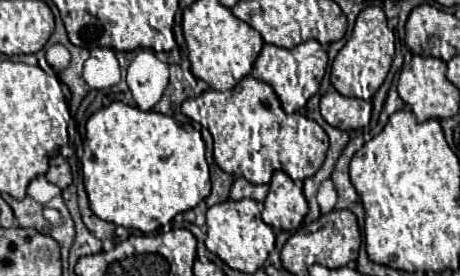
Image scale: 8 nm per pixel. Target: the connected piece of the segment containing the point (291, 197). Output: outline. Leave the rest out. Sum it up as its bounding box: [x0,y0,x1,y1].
[263,170,307,232]

